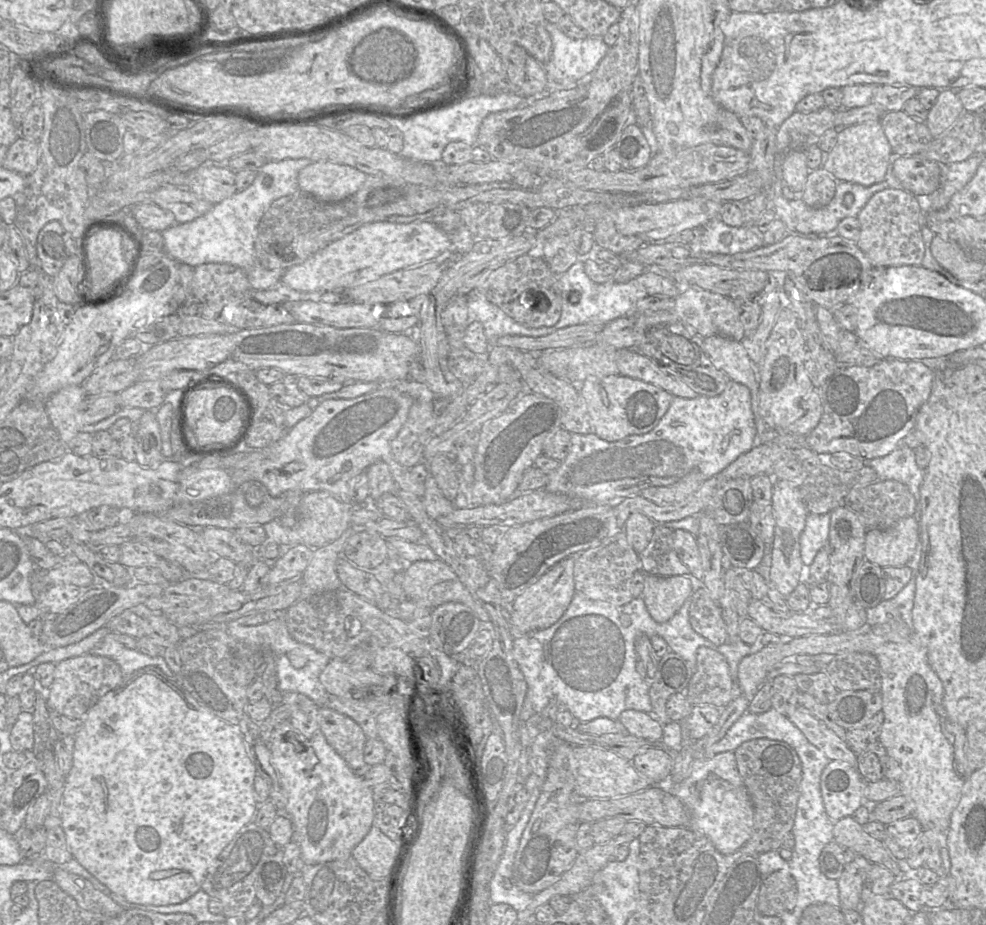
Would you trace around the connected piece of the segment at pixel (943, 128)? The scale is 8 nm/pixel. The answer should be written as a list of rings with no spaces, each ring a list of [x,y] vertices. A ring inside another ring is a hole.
[[[939,90],[937,100],[928,110],[928,117],[925,121],[933,138],[944,134],[965,111],[955,90]]]

